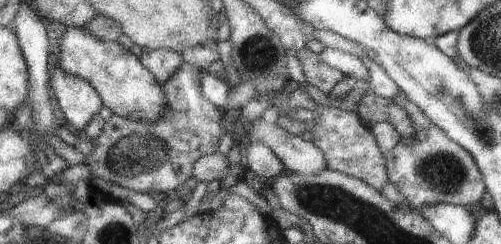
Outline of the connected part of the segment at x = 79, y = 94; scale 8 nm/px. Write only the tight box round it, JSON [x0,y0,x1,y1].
[51,65,103,132]

